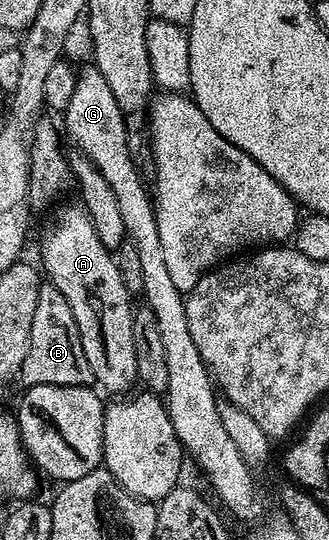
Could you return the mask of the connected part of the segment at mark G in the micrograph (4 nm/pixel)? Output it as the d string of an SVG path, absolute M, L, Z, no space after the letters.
M95 66L80 68L76 77L76 89L70 98L70 106L62 113L66 136L73 140L75 147L102 174L106 186L114 190L118 197L118 210L122 213L122 222L128 231L128 240L138 250L138 259L142 261L142 298L146 306L154 310L158 321L158 331L164 343L168 375L166 407L174 434L178 434L181 446L189 457L196 459L198 467L204 470L208 484L216 491L216 496L228 507L232 516L240 520L256 520L264 512L264 500L260 497L260 488L252 477L253 469L242 458L238 446L230 439L230 434L218 418L218 389L208 371L202 354L198 354L198 345L190 334L190 325L186 322L185 293L174 286L166 267L166 257L162 255L162 242L158 238L156 206L150 195L150 188L144 185L136 164L132 161L134 150L128 145L128 122L114 99L110 82L102 78Z

